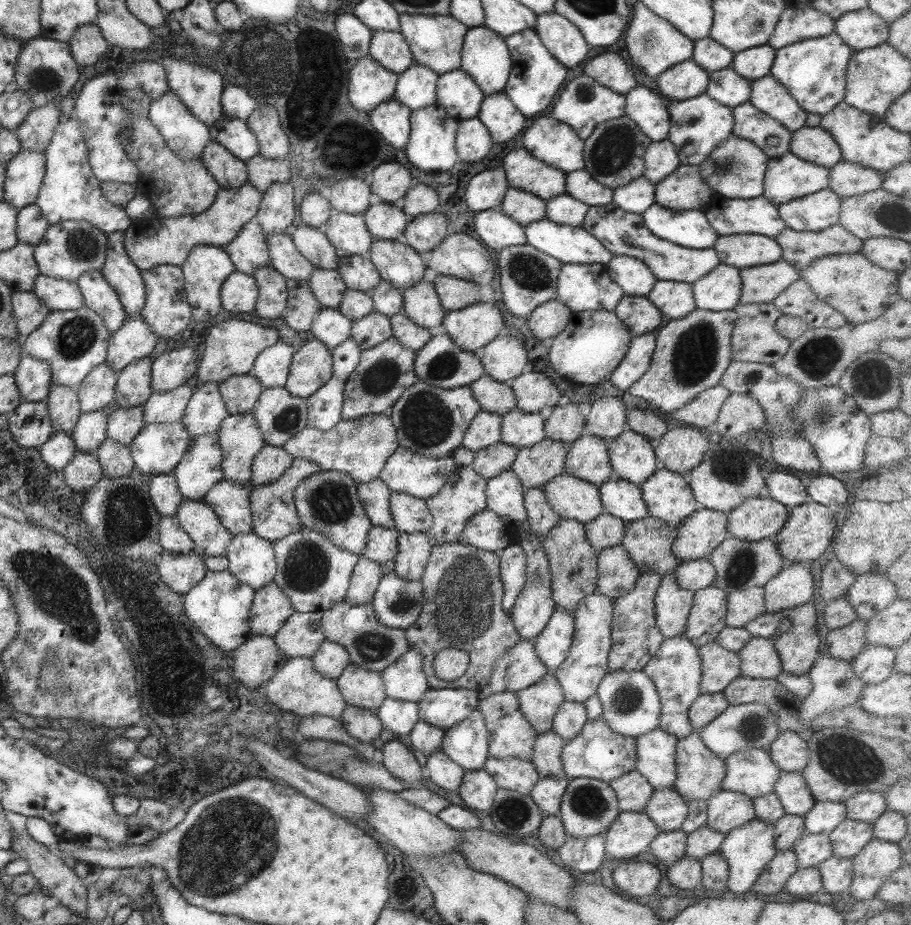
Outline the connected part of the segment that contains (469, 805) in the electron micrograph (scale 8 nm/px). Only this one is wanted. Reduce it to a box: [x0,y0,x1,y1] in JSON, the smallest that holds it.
[458,769,497,813]

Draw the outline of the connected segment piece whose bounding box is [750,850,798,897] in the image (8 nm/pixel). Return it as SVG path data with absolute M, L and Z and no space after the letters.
M777 851L773 859L763 867L750 889L761 897L776 895L784 891L785 881L798 870L795 854L791 851Z

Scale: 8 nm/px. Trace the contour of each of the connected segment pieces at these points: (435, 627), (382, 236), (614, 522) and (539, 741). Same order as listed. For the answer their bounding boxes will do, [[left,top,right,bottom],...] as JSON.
[[404,537,520,692],[362,203,408,240],[582,512,624,552],[530,730,570,780]]

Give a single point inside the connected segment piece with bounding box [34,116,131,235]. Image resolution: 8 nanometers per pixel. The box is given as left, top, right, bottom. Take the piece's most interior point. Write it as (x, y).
(69, 192)

